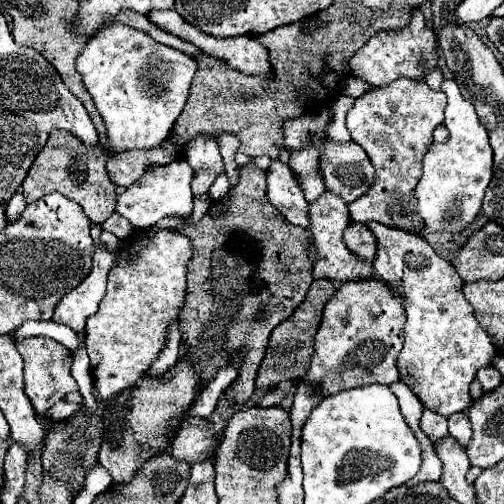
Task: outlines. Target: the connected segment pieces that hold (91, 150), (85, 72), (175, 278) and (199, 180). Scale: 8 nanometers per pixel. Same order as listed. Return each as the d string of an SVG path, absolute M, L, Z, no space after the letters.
M54 129L48 137L48 143L34 159L26 179L22 183L26 203L40 199L40 195L58 191L64 197L76 201L92 223L102 225L114 213L116 197L118 197L116 183L112 183L108 177L106 161L108 161L108 151L104 151L102 145L84 145L80 139L76 139L76 135Z
M120 23L102 27L78 57L78 73L104 117L110 147L116 153L152 149L168 137L184 109L196 67L194 57Z
M160 229L146 243L138 243L140 233L128 239L128 247L134 251L134 261L120 261L116 269L108 275L108 291L100 303L96 315L86 321L86 351L90 357L96 397L106 401L108 397L132 387L139 379L142 371L148 369L156 357L160 347L164 345L164 327L168 327L168 319L172 315L178 317L180 307L184 303L184 287L186 287L186 263L192 257L192 243L184 235L172 233L168 229Z
M202 133L194 135L190 139L190 151L184 149L184 159L194 169L192 191L198 195L202 191L202 195L206 195L214 179L224 171L216 139L212 139L210 135L202 135Z

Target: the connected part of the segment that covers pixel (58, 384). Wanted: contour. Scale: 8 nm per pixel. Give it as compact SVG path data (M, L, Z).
M26 337L26 339L16 339L16 349L24 359L24 381L26 381L26 395L32 401L32 407L36 411L36 415L40 419L46 421L54 421L50 419L46 413L48 409L58 403L64 401L66 393L70 391L78 391L78 385L74 381L74 377L70 375L70 367L72 367L72 353L66 351L66 347L62 343L56 343L48 337Z

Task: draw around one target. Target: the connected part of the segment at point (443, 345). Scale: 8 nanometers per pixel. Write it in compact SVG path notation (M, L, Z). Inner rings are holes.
M368 223L368 229L378 239L374 275L400 293L406 309L404 345L398 355L400 381L434 413L450 417L468 409L472 403L468 387L476 371L492 363L496 347L476 321L472 305L462 293L464 281L450 261L440 259L428 243L416 239L412 233L380 223Z

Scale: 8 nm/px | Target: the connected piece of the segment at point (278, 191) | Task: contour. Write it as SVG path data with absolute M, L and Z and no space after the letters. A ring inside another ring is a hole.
M274 159L272 167L268 169L268 199L292 225L300 225L306 229L308 257L312 263L316 263L316 247L308 231L308 225L310 225L308 201L304 199L304 193L300 185L296 183L294 173L280 159Z

